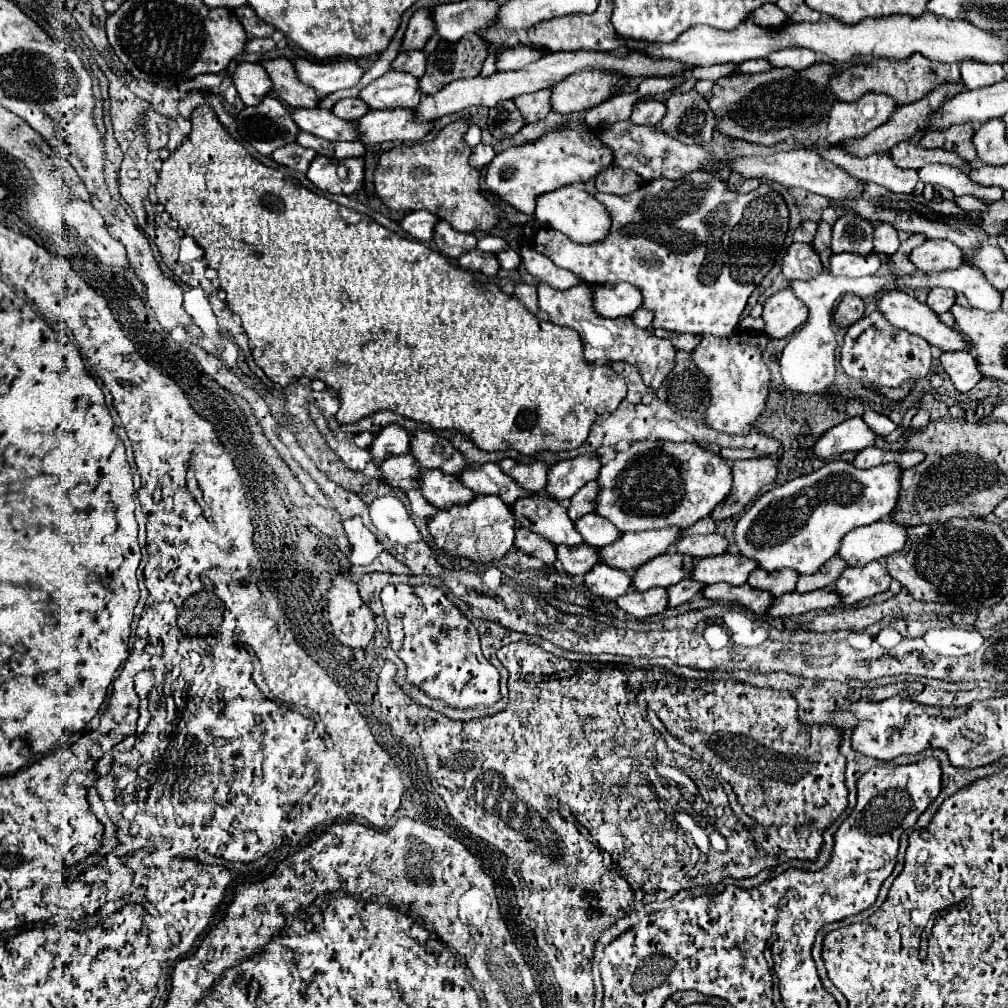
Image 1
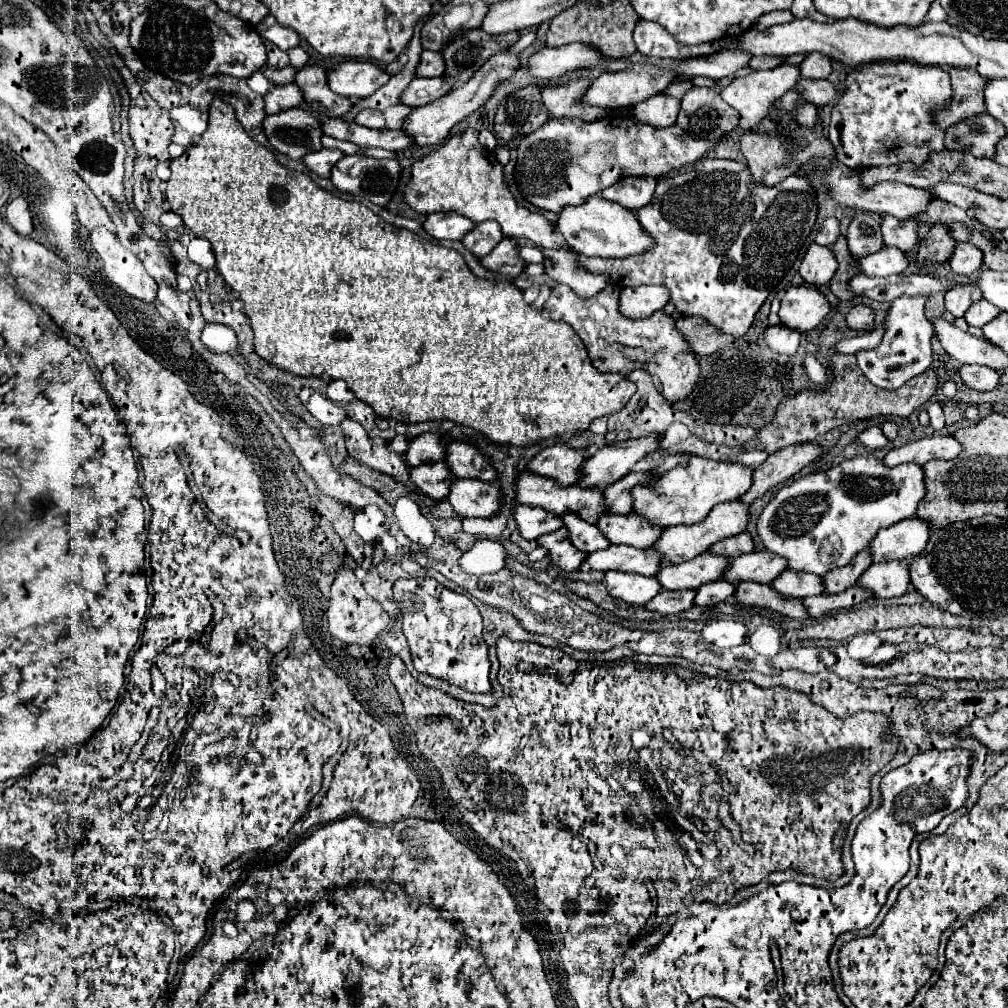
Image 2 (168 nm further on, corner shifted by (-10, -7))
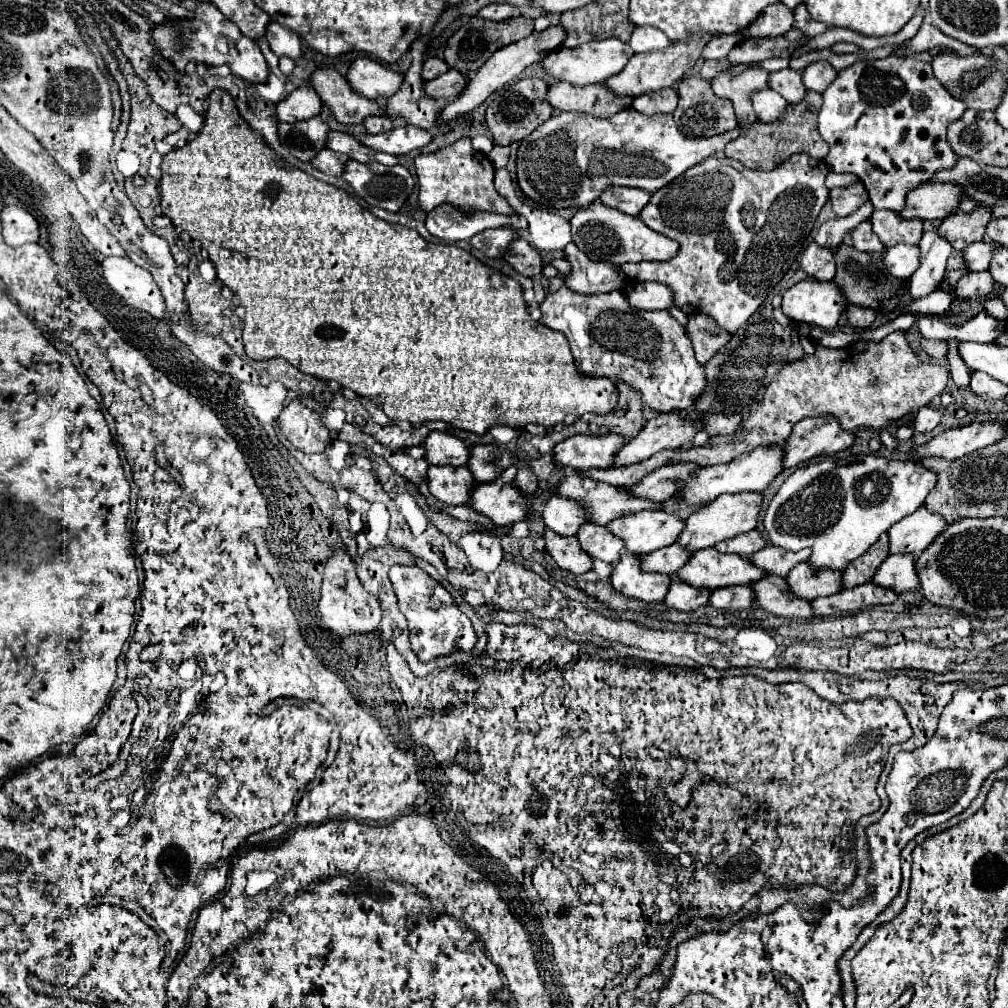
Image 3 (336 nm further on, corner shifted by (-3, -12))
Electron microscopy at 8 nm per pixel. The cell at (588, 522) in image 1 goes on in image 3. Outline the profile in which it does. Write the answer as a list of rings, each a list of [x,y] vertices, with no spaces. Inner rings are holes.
[[[639,511],[611,521],[609,531],[625,541],[625,549],[633,553],[653,553],[677,541],[685,529],[685,521],[667,511]]]

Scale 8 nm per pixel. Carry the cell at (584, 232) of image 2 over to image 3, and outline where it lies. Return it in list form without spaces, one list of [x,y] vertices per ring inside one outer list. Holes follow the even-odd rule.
[[[593,203],[591,207],[583,207],[571,219],[573,243],[593,261],[609,261],[615,265],[637,263],[637,261],[669,261],[677,255],[679,243],[663,237],[661,233],[649,229],[639,217],[631,217],[617,209],[605,207],[601,203]]]

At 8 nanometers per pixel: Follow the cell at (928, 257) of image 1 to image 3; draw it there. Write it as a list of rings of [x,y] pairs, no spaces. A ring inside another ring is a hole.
[[[977,241],[965,249],[965,265],[969,271],[985,271],[989,269],[991,257],[995,253],[995,243]]]

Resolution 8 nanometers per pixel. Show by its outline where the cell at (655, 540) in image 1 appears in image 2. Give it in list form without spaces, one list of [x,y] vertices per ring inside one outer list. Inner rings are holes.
[[[734,500],[732,504],[718,504],[708,514],[708,520],[704,520],[704,524],[692,524],[692,526],[680,524],[680,528],[666,528],[660,534],[660,538],[654,542],[652,548],[662,556],[662,564],[682,564],[682,562],[692,560],[694,556],[706,552],[712,544],[744,532],[746,522],[748,522],[748,506],[746,504],[740,504],[738,500]],[[666,558],[674,558],[674,560],[666,560]]]

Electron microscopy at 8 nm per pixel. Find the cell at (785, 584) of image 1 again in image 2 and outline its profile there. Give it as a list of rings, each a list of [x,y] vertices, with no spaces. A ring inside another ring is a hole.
[[[784,570],[770,586],[776,592],[780,592],[782,596],[790,596],[790,598],[806,598],[806,596],[822,594],[820,592],[822,578],[820,576],[812,576],[808,572]]]

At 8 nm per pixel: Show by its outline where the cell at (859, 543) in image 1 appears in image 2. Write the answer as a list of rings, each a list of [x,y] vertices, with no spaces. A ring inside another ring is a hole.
[[[908,518],[900,524],[892,524],[892,528],[880,530],[868,544],[872,562],[878,564],[918,556],[928,542],[928,532],[928,524],[920,518]]]

